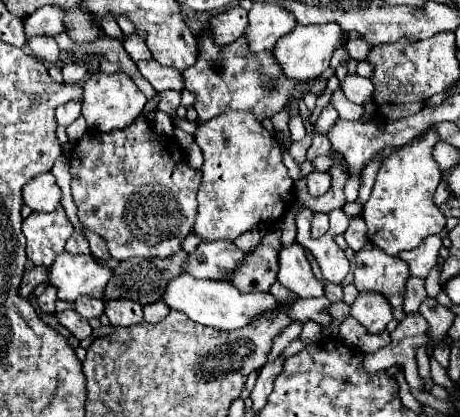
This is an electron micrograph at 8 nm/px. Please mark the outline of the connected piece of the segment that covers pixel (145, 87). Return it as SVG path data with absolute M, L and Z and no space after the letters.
M60 33L60 35L56 35L54 39L56 39L56 43L58 43L58 47L60 47L62 51L68 51L68 53L72 55L72 59L82 61L82 59L86 59L86 57L90 57L90 55L98 55L98 57L100 57L100 71L104 71L104 73L124 71L124 73L140 87L140 91L142 91L148 99L154 97L156 91L154 91L152 85L140 75L136 63L128 57L128 53L124 51L124 47L122 47L120 41L116 41L116 39L112 39L112 37L98 37L98 39L92 41L92 43L74 43L66 33Z

